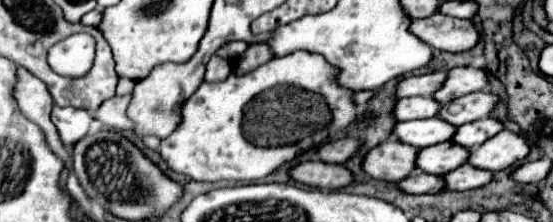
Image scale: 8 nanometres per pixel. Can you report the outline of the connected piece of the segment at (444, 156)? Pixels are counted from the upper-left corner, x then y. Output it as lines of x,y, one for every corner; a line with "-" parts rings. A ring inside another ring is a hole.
452,141
438,143
418,153
418,169
432,175
446,175
448,171
454,171
456,167
464,165
468,155
470,155
470,149
458,143
452,143

